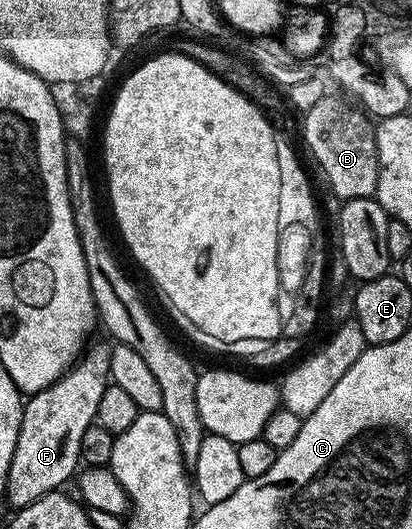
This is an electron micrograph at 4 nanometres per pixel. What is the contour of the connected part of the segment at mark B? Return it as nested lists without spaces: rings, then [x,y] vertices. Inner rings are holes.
[[[326,96],[318,100],[314,108],[303,111],[304,142],[308,145],[309,152],[316,157],[329,188],[340,197],[340,200],[370,198],[375,195],[378,188],[380,167],[376,128],[373,119],[359,105],[340,98]]]

